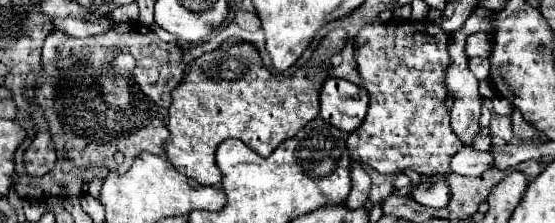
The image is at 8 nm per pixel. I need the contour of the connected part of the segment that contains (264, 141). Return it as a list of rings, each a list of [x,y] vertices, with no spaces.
[[[343,28],[333,30],[325,40],[319,42],[317,50],[313,52],[313,58],[295,74],[283,76],[273,74],[263,64],[259,50],[245,42],[233,48],[219,48],[213,52],[207,52],[193,60],[187,66],[187,74],[183,82],[173,90],[173,102],[169,108],[169,140],[165,142],[165,154],[167,160],[177,168],[177,172],[197,180],[203,186],[219,186],[221,174],[215,164],[215,150],[217,146],[227,138],[239,138],[245,144],[249,144],[257,154],[269,156],[281,142],[293,138],[307,122],[315,120],[319,116],[319,92],[321,84],[327,80],[327,68],[331,68],[331,56],[333,56],[333,40],[337,42],[337,48],[341,50],[345,42],[349,40],[349,34]]]

